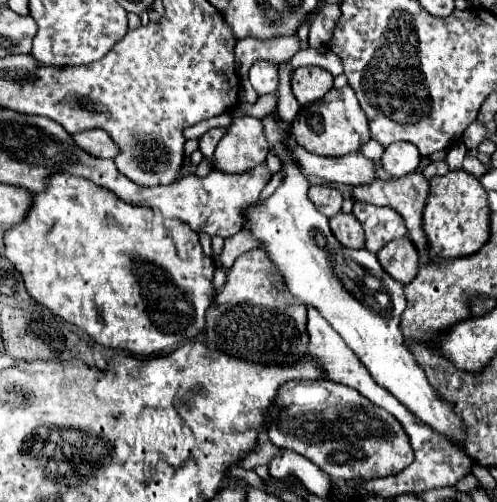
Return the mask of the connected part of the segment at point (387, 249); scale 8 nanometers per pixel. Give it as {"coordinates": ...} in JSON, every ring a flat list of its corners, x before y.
{"coordinates":[[408,237,394,239,378,251,378,261,384,271,400,283,410,283,418,273,418,251]]}

